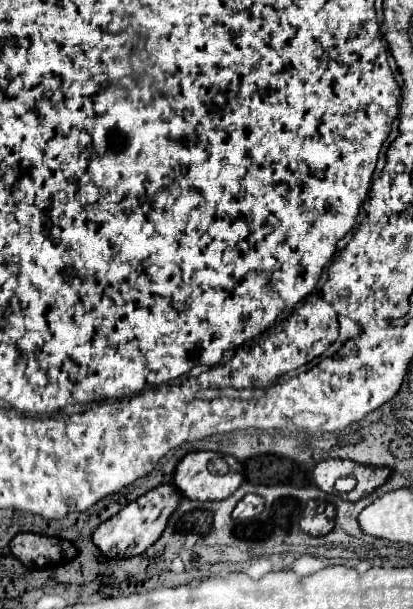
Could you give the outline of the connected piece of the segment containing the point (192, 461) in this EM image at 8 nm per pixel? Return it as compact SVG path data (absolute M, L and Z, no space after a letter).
M191 452L179 460L173 472L173 484L183 498L201 502L225 500L239 488L243 480L239 462L231 456L223 456L229 472L219 474L213 472L213 462L217 458L221 458L217 452Z

